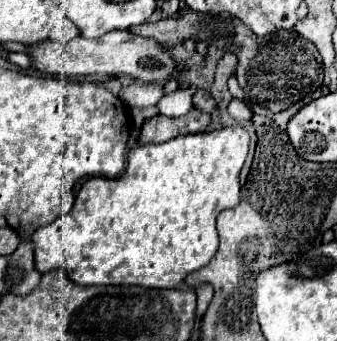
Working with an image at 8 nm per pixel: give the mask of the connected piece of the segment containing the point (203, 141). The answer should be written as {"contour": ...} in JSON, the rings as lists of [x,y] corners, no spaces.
{"contour":[[[231,125],[231,127],[223,127],[223,129],[215,129],[215,131],[205,131],[205,133],[181,135],[181,137],[175,137],[171,141],[165,141],[165,143],[139,145],[139,147],[131,149],[127,155],[127,169],[121,177],[115,177],[115,179],[89,177],[81,185],[81,191],[75,199],[73,209],[67,215],[55,219],[53,223],[49,223],[49,225],[45,225],[33,233],[37,271],[47,273],[51,269],[65,269],[69,279],[77,285],[83,285],[83,287],[89,287],[89,285],[141,285],[141,287],[151,287],[151,289],[175,289],[185,279],[187,273],[193,273],[193,271],[205,267],[211,261],[211,257],[215,255],[217,245],[219,245],[215,221],[223,209],[235,207],[239,203],[239,191],[241,191],[239,174],[243,163],[245,163],[247,151],[249,151],[249,133],[239,125]]]}

